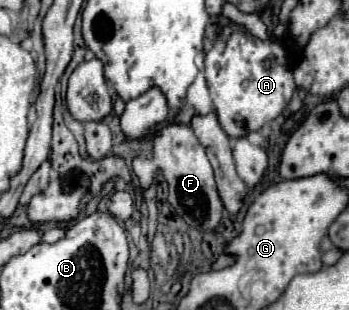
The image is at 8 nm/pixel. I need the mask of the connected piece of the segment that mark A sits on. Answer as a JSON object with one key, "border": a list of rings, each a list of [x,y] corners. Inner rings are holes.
{"border":[[[233,32],[227,38],[225,50],[221,50],[217,58],[213,58],[213,52],[207,52],[203,74],[207,78],[219,124],[233,140],[245,138],[249,132],[275,120],[295,92],[287,50],[279,50],[279,46],[257,40],[251,34]]]}

